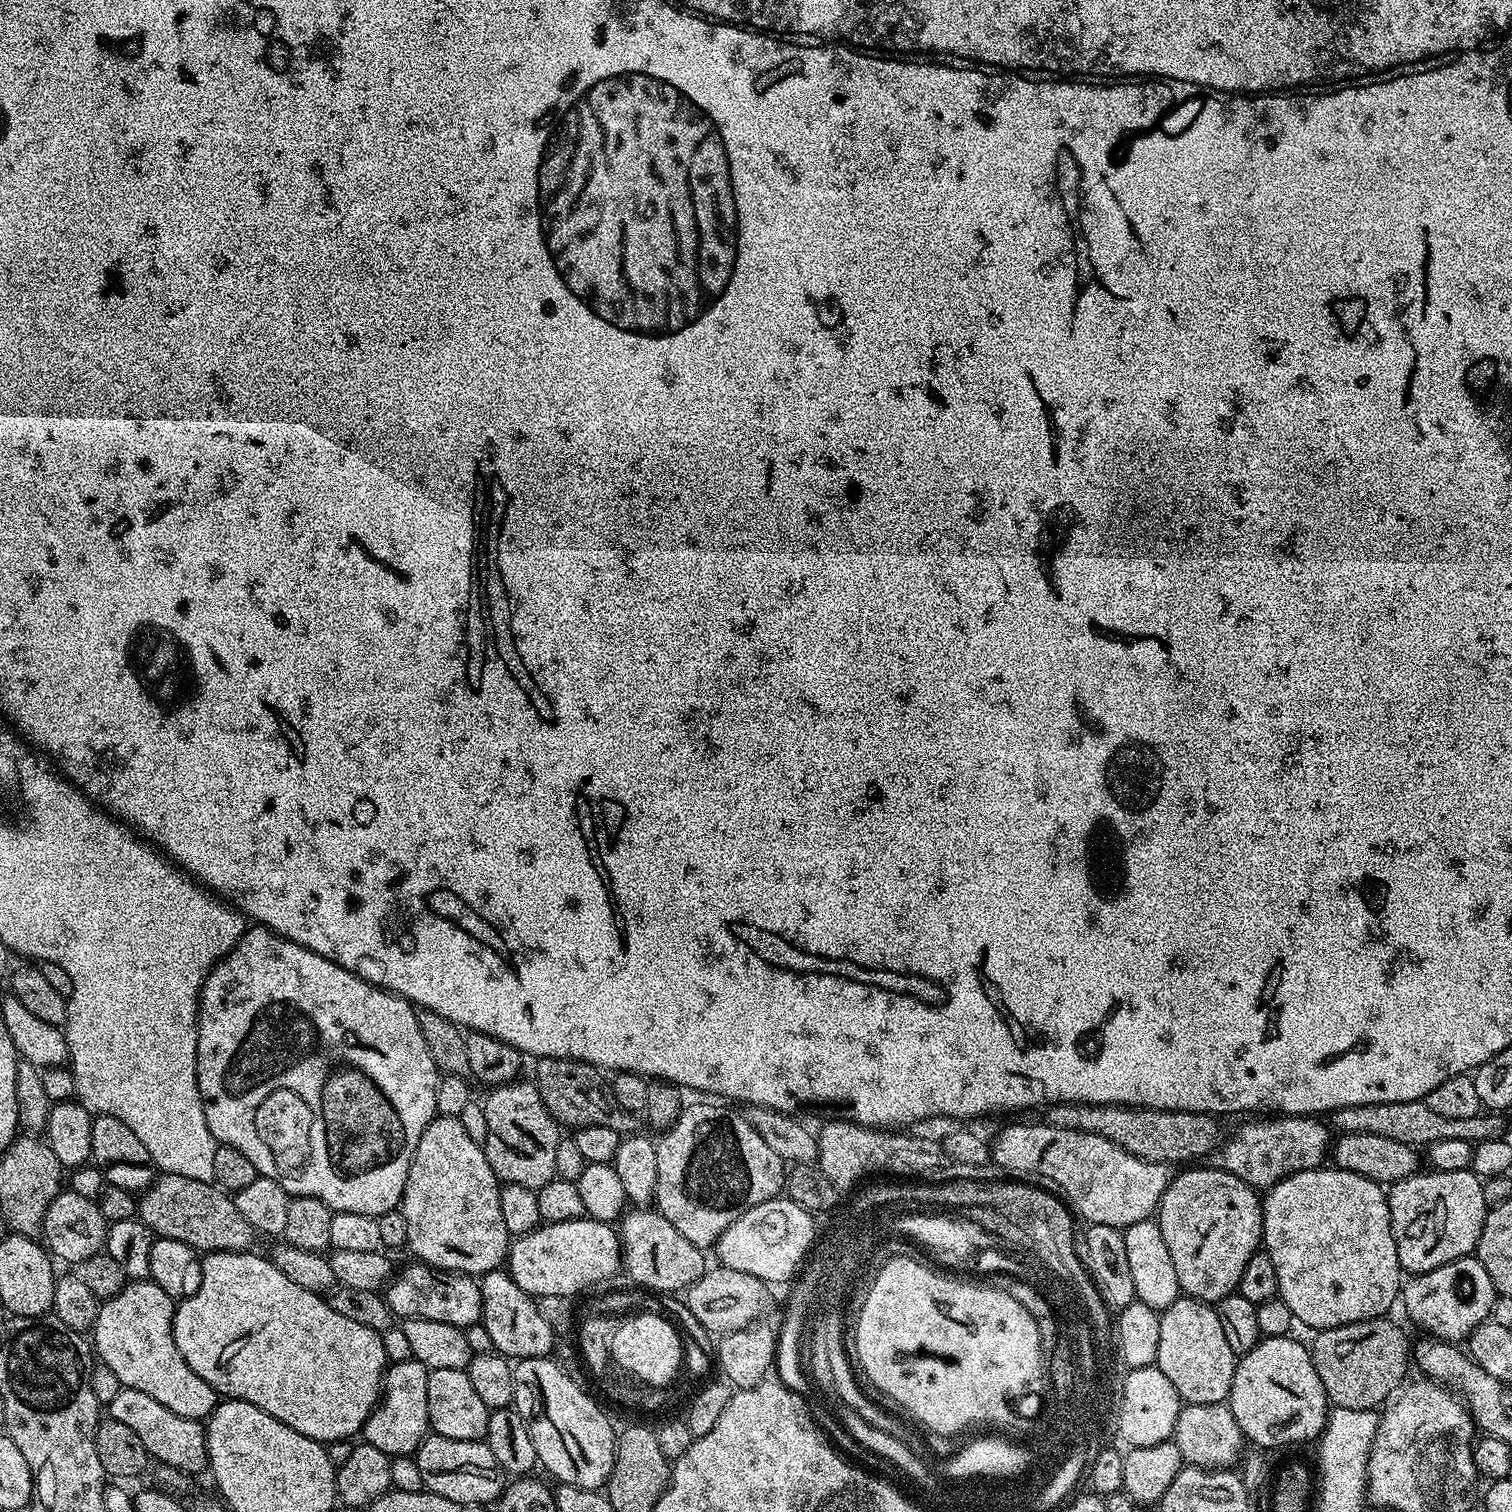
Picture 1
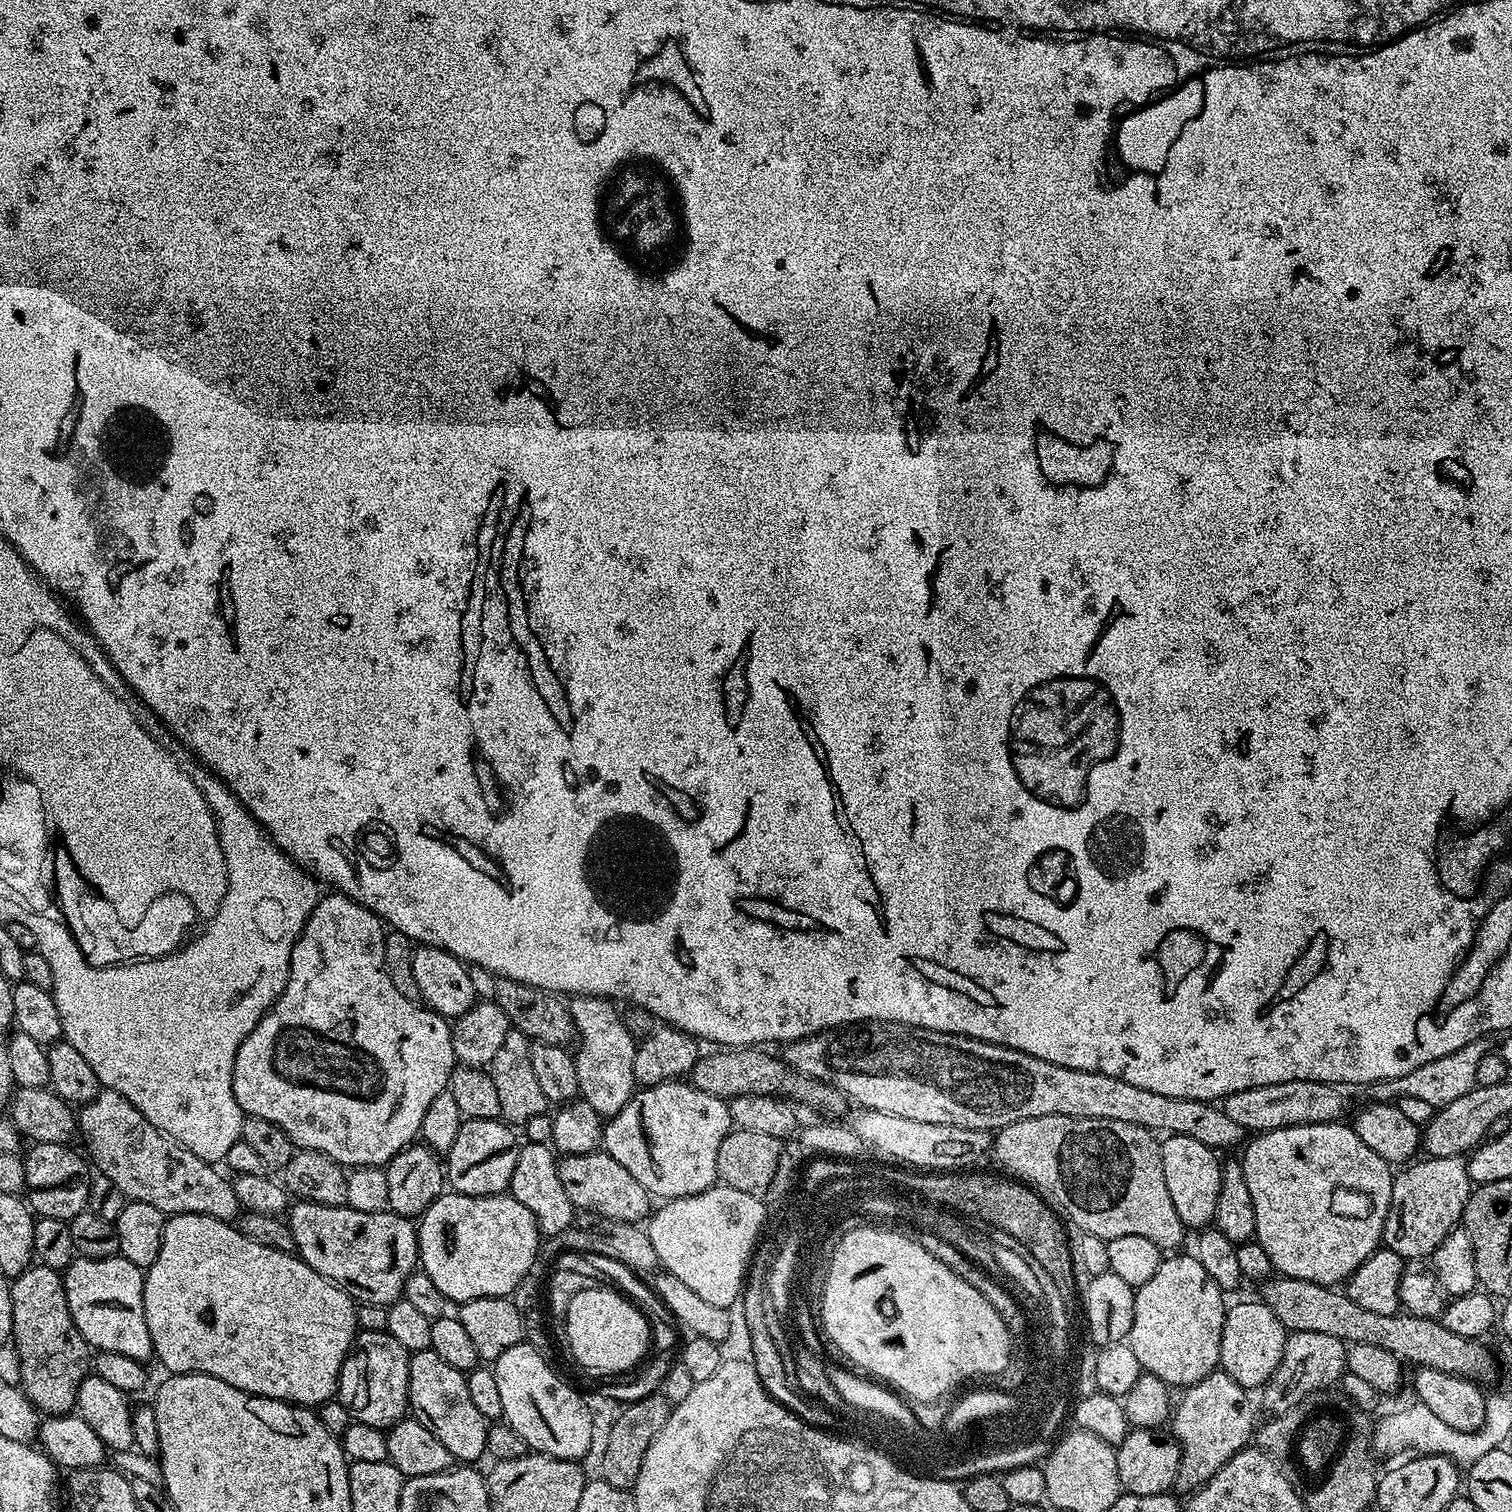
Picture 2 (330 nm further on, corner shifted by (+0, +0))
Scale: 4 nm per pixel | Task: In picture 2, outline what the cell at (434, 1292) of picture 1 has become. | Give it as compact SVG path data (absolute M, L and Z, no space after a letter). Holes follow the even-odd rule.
M309 1200L293 1203L286 1213L288 1229L292 1231L292 1243L301 1260L305 1260L318 1274L333 1284L354 1294L355 1299L369 1304L393 1304L404 1294L404 1284L410 1273L417 1271L420 1247L416 1237L417 1225L407 1216L393 1212L366 1214L347 1206L322 1206Z

